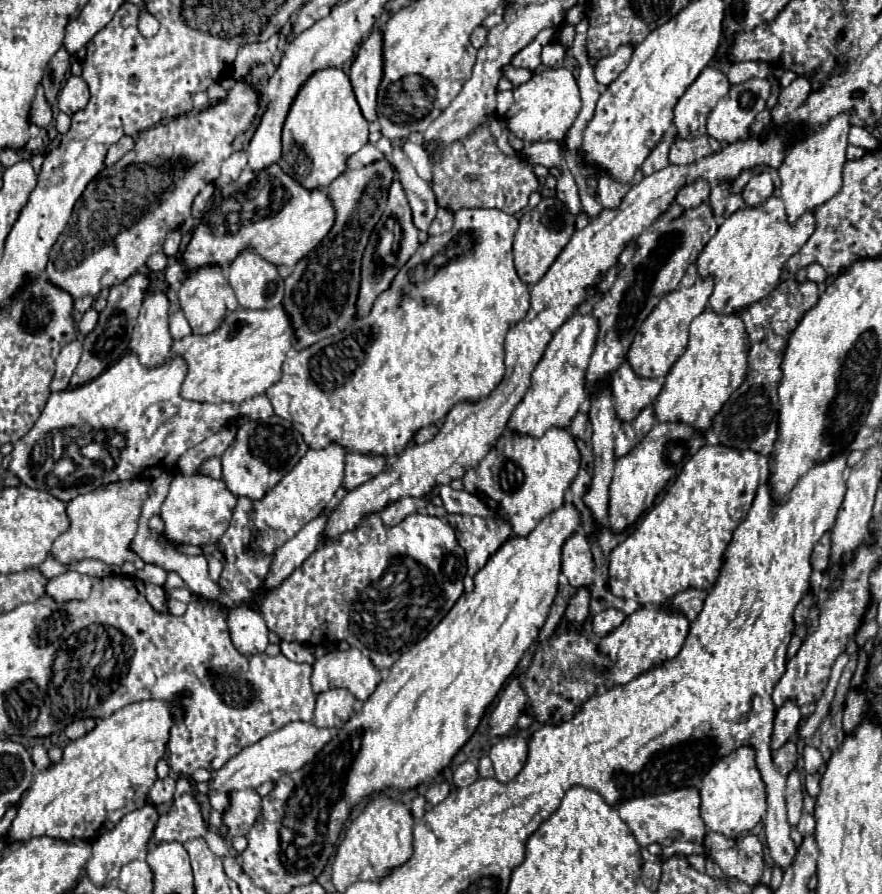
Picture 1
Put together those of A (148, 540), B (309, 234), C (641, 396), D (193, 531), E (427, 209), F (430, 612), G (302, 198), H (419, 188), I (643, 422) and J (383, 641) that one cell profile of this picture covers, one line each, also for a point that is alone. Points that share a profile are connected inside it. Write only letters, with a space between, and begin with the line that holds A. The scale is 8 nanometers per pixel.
A
B G
C
D
E H
F J
I

